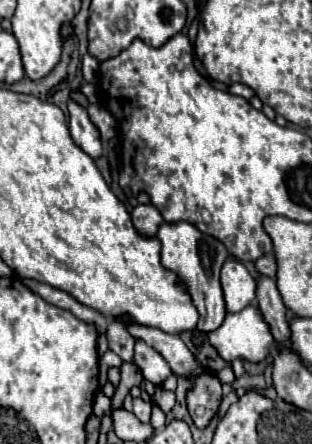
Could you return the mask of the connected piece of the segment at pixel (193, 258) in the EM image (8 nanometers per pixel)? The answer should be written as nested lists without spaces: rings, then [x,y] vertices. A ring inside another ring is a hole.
[[[162,223],[158,229],[158,239],[162,243],[162,265],[168,271],[176,273],[178,281],[186,285],[186,291],[192,297],[192,303],[200,315],[198,325],[192,331],[192,343],[200,347],[206,341],[206,335],[216,331],[226,317],[224,295],[220,287],[220,269],[228,259],[228,251],[218,239],[200,233],[192,223],[176,223],[176,225]]]

